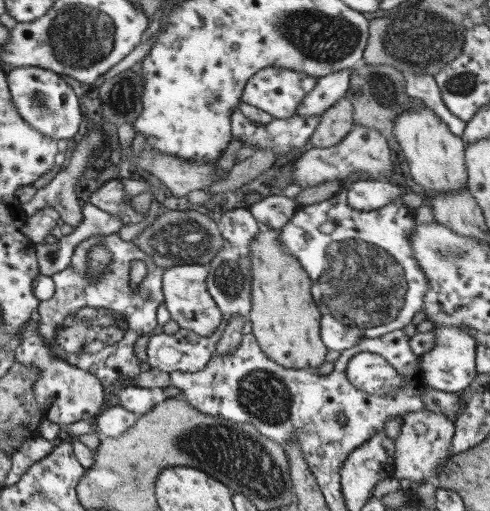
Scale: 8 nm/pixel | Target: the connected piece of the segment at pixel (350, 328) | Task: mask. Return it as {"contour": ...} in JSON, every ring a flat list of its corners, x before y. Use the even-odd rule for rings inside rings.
{"contour":[[357,178,345,180,339,192,325,202,311,206,303,204,297,208,289,224,285,224,277,234,279,250,297,260,301,270,309,276,309,292,315,308,321,312,321,340,327,346,327,352,345,352,357,346,361,340,379,338,397,328,405,328,413,320,415,312,423,308,423,300,429,290,427,276,411,252,411,234,417,226,413,220,413,210,403,206,399,198,385,208,371,212,347,206,347,186,355,180]]}

